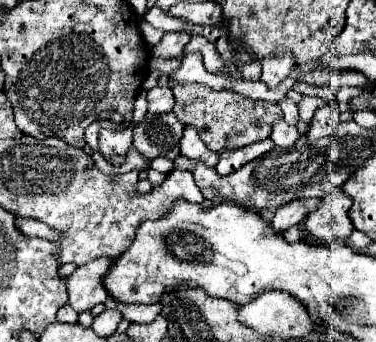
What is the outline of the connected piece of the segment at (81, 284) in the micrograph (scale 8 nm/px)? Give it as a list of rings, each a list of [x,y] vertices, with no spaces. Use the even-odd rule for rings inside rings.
[[[96,258],[84,266],[78,266],[76,272],[68,276],[68,304],[76,312],[84,312],[100,302],[106,302],[108,290],[100,284],[100,276],[104,276],[108,264],[112,264],[112,258]]]

